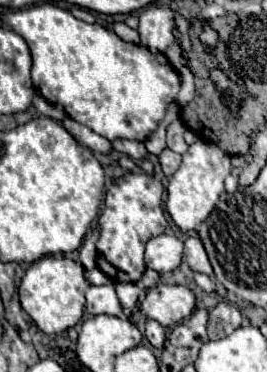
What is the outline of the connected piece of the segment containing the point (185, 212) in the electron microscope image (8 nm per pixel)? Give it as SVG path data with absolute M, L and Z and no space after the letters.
M198 139L195 144L189 146L187 152L183 154L183 162L179 170L169 178L169 186L167 186L165 208L171 220L179 226L179 230L189 232L211 214L221 192L225 190L223 182L227 174L231 174L231 157L216 144L207 139Z

